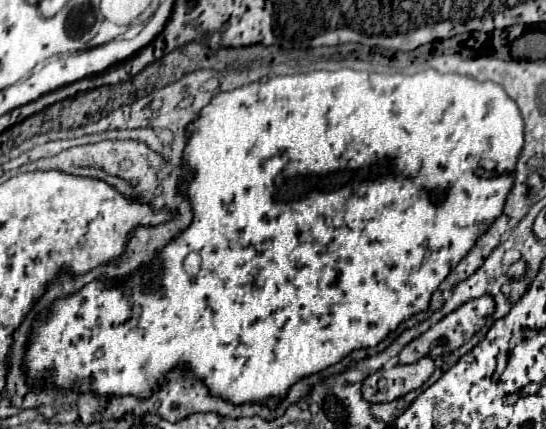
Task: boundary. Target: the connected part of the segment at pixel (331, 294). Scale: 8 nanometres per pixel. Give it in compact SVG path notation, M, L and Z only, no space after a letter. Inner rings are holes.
M342 68L342 70L336 70L336 72L328 72L328 70L318 70L318 72L310 72L310 74L294 74L294 76L276 76L276 78L270 78L266 82L252 82L252 84L246 84L242 88L236 88L232 92L222 92L218 94L216 98L212 98L212 102L200 112L198 120L194 120L190 126L190 140L186 144L186 150L184 150L184 158L190 166L190 170L194 172L194 178L186 184L186 196L192 204L192 210L194 210L194 220L190 224L188 230L184 230L174 242L170 242L162 252L160 252L160 260L158 260L158 266L154 268L154 272L150 274L142 274L142 276L134 276L130 278L128 282L122 282L122 284L112 284L112 282L92 282L88 286L84 286L80 292L64 298L64 300L58 300L54 302L50 314L44 318L44 320L38 320L36 326L34 326L34 332L32 332L32 338L30 338L30 344L28 344L28 352L24 356L24 364L26 364L26 372L28 372L28 382L32 380L40 380L40 378L46 378L48 376L48 370L52 368L54 370L54 376L52 376L52 384L58 386L58 388L74 388L78 392L86 392L86 390L94 390L102 396L112 396L112 394L134 394L134 396L150 396L162 382L164 382L164 374L168 370L172 370L176 364L184 362L192 368L194 376L204 380L204 384L210 388L210 392L214 396L222 396L234 404L242 404L242 402L266 402L268 406L276 406L278 400L282 396L286 396L288 388L304 378L304 376L310 376L314 372L320 372L322 368L328 368L332 364L336 364L338 360L342 360L346 354L350 354L352 350L356 348L368 348L368 346L376 346L380 340L386 338L388 332L396 330L396 326L402 322L402 320L408 320L412 314L418 314L422 310L426 310L428 302L430 302L430 296L432 292L440 286L440 282L448 276L450 268L454 268L468 252L470 248L474 246L476 238L502 214L502 208L504 208L504 200L514 184L514 170L516 170L516 160L518 160L518 154L520 154L520 148L524 144L524 122L522 122L522 116L520 116L520 110L516 106L514 100L508 98L508 94L504 92L504 88L500 84L494 84L494 82L476 82L474 78L470 76L460 76L460 74L440 74L436 70L424 70L420 74L414 74L414 76L408 76L408 74L376 74L376 72L360 72L360 70L352 70L352 68ZM190 252L198 252L200 258L202 258L202 264L200 264L200 272L196 276L190 276L186 270L184 270L184 258L190 254ZM154 276L160 276L160 290L158 292L144 292L144 286L154 278Z

